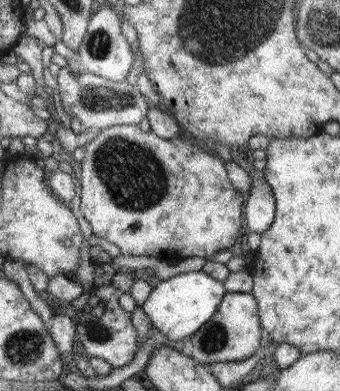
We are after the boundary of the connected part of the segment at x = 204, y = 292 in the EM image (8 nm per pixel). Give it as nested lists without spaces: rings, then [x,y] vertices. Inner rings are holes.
[[[188,271],[162,281],[152,281],[152,289],[141,305],[152,327],[164,334],[167,342],[190,338],[216,312],[225,290],[222,283],[203,271]]]

